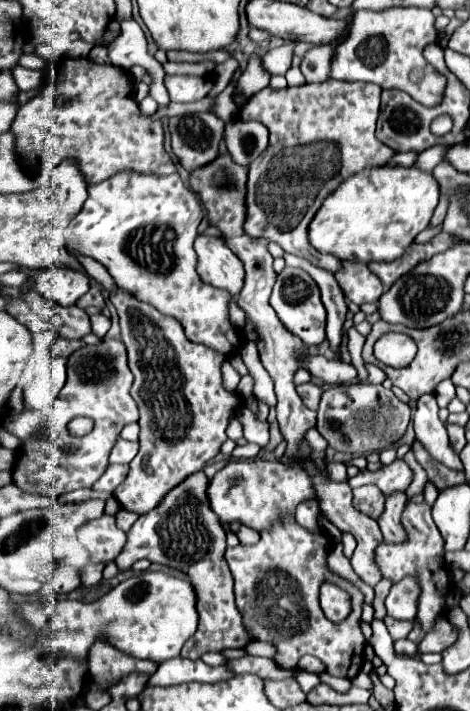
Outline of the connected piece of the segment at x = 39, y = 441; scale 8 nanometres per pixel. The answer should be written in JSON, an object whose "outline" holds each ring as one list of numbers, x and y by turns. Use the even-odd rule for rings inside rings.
{"outline":[[102,340,98,346,86,346,74,352,68,358,68,382,48,418,34,420,31,410,23,410,20,414,9,415,3,422,22,440,22,454,12,472,14,484,30,494,44,494,52,500,78,488,90,488,106,470,108,454,124,424,138,420,138,406,130,396,130,386,132,372,126,362,126,346,120,340],[78,416,94,420,92,432,80,440,68,432,68,422],[38,432,48,434,46,438,38,438],[66,444,74,444,78,448,76,454,64,454,62,448]]}

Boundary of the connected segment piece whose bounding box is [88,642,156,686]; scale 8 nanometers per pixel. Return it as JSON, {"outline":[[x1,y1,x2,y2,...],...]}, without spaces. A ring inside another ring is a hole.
{"outline":[[94,642,88,650,88,666,94,680,102,686,110,686,130,672,154,674,156,670,156,662,130,658,130,654,122,654,122,650,110,646,108,642]]}

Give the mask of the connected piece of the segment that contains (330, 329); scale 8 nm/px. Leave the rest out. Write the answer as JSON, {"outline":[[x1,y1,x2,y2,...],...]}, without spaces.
{"outline":[[284,254,286,266,296,266,306,270,312,280,318,284,320,292,322,292,322,302,326,306,328,312,328,326,326,326,326,336,330,342,330,350,334,352,336,360,340,360,340,342,342,342,342,328,344,328,344,320,346,320,346,302,344,302,344,292,338,286,334,274,310,264,304,258,298,258,294,254]]}

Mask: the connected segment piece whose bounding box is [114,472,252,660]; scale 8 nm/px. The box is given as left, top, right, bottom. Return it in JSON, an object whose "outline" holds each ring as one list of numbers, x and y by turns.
{"outline":[[196,472,188,476,182,484,178,484,162,504,140,516,136,524,128,532,128,542,122,548,122,554,114,560,118,570,128,570,136,560,152,558,156,564,166,564,176,570,182,570,190,576,192,586,198,594,198,630,186,640,182,648,182,658,198,660,204,652,220,652,224,648,244,648,252,638,246,634,242,624,242,616,236,610,234,594,232,594,232,574,224,560,226,550,226,532,218,522,218,516,210,510,208,496,208,478,204,472]]}

